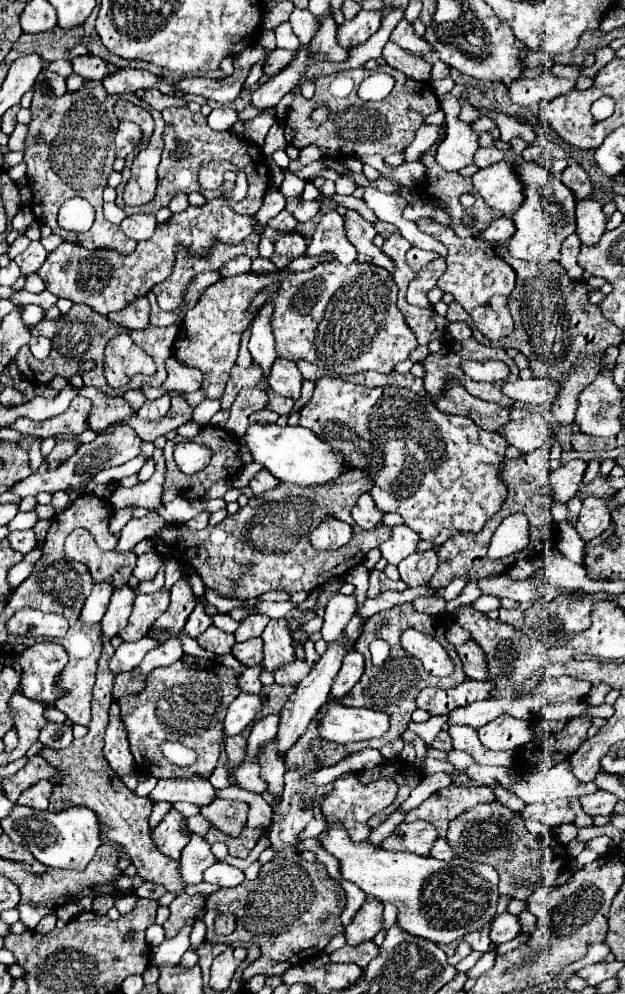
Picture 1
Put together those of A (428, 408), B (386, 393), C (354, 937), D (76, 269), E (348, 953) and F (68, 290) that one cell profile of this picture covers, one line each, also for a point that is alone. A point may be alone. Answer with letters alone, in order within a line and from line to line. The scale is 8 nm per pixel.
A B
C
D F
E

